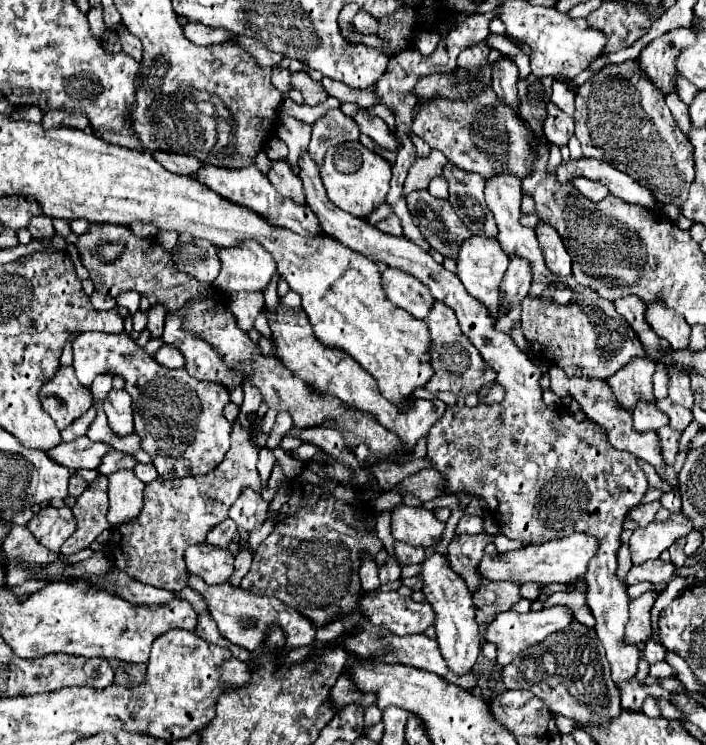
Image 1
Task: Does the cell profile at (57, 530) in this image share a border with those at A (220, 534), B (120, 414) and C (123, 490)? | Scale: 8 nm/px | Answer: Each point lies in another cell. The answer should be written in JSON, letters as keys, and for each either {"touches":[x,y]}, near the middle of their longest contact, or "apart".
{"A":"apart","B":"apart","C":"apart"}

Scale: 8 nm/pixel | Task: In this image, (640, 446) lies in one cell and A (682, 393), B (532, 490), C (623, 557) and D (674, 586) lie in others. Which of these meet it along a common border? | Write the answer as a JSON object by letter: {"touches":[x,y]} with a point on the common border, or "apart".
{"A":"apart","B":{"touches":[608,439]},"C":"apart","D":"apart"}

